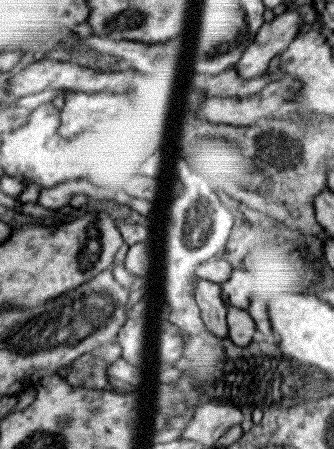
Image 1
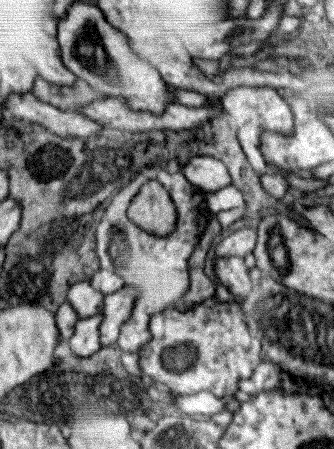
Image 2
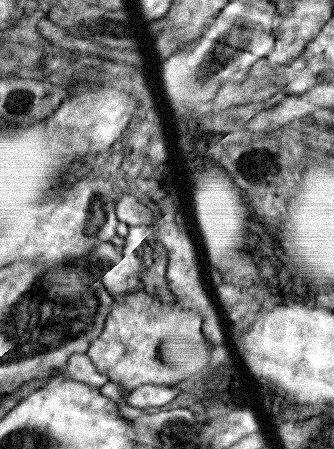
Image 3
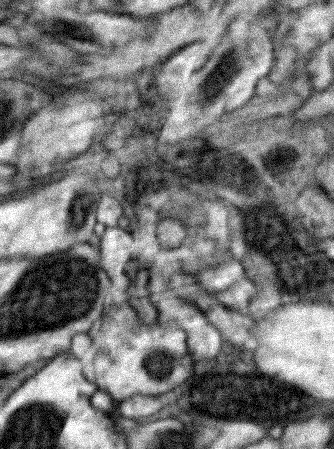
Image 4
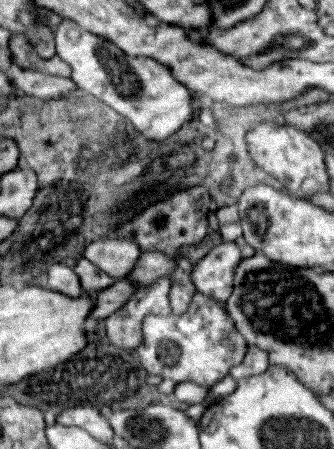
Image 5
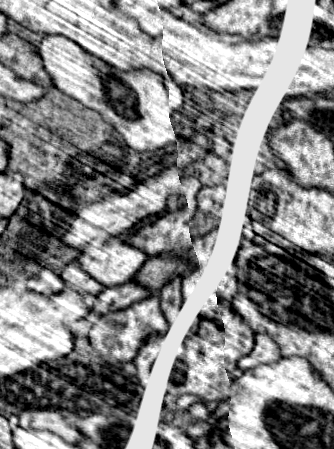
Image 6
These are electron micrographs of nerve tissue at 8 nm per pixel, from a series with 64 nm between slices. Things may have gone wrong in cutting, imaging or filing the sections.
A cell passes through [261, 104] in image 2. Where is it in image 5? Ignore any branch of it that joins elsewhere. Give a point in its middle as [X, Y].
[289, 154]

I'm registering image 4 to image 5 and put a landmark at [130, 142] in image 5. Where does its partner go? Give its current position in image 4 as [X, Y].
[197, 157]

